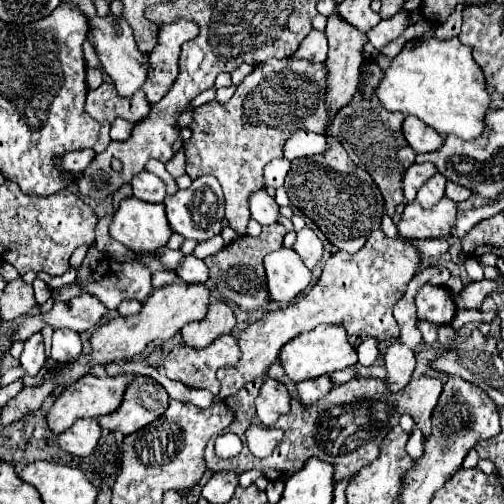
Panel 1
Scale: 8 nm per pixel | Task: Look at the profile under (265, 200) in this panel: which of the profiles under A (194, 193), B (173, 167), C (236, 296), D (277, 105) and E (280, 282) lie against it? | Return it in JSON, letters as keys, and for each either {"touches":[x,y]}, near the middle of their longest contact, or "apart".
{"A":"apart","B":"apart","C":{"touches":[269,224]},"D":{"touches":[248,198]},"E":"apart"}

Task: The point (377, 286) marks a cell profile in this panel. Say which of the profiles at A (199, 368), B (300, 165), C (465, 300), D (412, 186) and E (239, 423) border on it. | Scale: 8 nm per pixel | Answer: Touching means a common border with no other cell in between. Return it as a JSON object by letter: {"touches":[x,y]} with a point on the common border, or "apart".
{"A":{"touches":[228,366]},"B":{"touches":[361,247]},"C":"apart","D":"apart","E":{"touches":[242,386]}}

